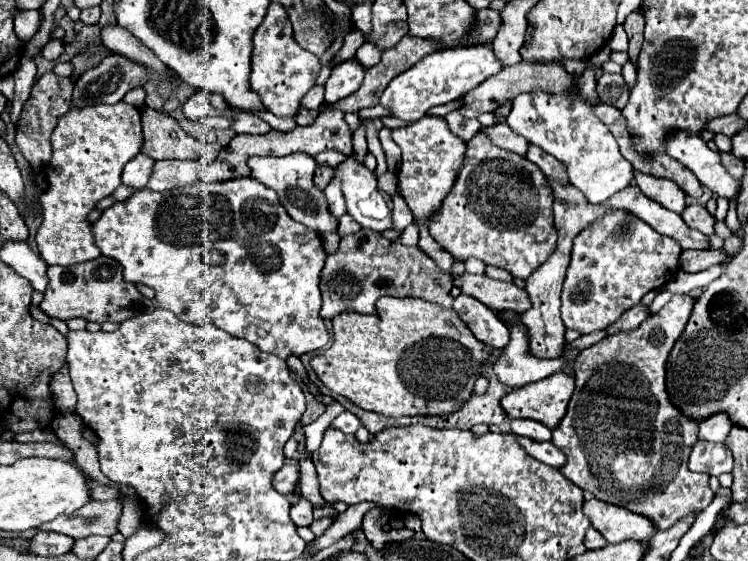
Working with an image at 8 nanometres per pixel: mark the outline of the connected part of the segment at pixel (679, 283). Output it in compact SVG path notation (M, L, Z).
M714 265L706 270L693 274L678 270L672 277L672 280L666 284L665 289L673 293L687 294L695 288L709 285L718 278L723 271L723 265Z

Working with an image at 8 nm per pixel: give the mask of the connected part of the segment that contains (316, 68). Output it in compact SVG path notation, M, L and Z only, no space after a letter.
M270 4L268 14L260 28L254 34L254 50L252 50L252 88L260 92L264 106L280 116L280 118L296 118L300 108L300 100L304 94L316 84L320 74L320 60L312 52L298 46L294 40L292 26L288 22L288 14L280 4Z

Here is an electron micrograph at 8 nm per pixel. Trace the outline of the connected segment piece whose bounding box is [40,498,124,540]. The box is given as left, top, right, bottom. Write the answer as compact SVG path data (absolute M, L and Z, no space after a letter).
M118 498L114 500L94 500L88 504L88 508L80 508L80 512L74 512L72 516L58 516L56 520L42 524L40 530L60 532L66 536L86 538L92 534L102 536L114 536L118 532L118 520L122 516L122 502Z

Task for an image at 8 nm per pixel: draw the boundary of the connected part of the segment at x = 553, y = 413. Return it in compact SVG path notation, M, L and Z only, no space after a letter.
M556 372L544 380L512 390L502 398L502 408L510 418L542 420L554 428L564 416L564 410L574 392L574 374Z

